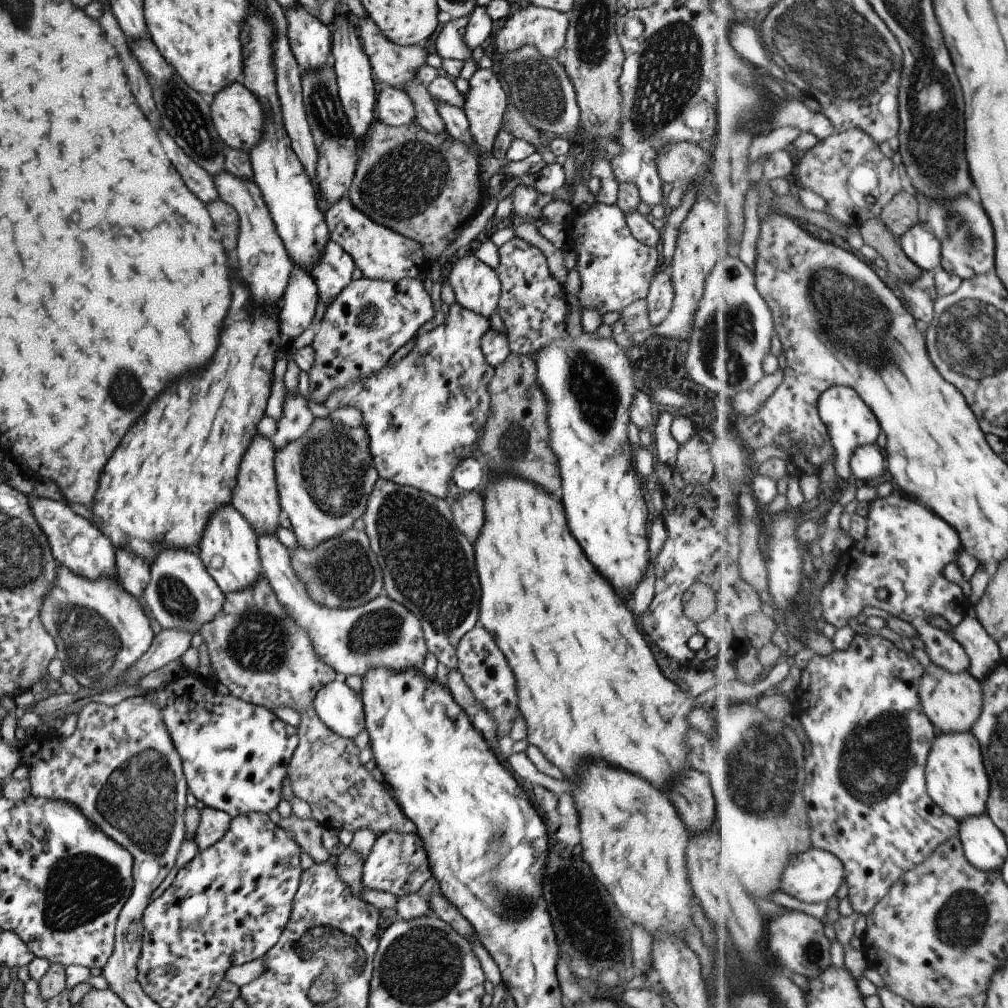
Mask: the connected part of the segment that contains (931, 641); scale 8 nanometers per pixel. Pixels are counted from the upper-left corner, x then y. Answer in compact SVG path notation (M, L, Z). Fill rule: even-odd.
M894 491L889 497L876 499L871 504L868 516L869 534L862 541L854 541L853 546L838 557L837 566L832 573L832 577L823 588L821 594L821 604L826 622L834 625L837 630L848 627L853 619L860 616L864 608L876 607L887 611L894 617L899 617L909 624L912 624L920 636L919 643L925 646L927 654L931 660L942 669L952 673L963 674L970 670L970 656L966 648L955 638L951 632L944 632L934 624L932 618L936 616L944 617L953 628L958 627L968 614L968 600L964 596L964 590L960 584L950 582L944 576L944 568L948 564L955 563L961 568L965 579L970 581L978 570L982 570L982 564L971 556L963 546L960 534L954 529L952 524L948 524L944 518L928 510L926 506L915 499L904 496L902 492ZM887 588L889 598L880 600L878 590Z

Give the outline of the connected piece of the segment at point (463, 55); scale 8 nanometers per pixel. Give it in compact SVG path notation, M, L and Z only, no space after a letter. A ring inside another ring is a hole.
M469 15L451 19L444 30L436 38L436 53L442 59L458 59L467 61L473 58L473 52L467 48L463 40Z

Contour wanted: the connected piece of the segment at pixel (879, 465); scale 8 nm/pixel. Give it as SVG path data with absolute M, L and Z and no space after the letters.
M876 445L862 446L854 454L851 468L853 474L865 484L878 484L890 477L887 456L882 448Z

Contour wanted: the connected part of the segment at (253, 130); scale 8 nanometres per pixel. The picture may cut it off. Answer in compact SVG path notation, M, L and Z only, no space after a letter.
M238 82L226 86L220 93L214 95L210 106L214 127L222 141L230 148L250 153L263 138L265 114L256 95L244 84Z

